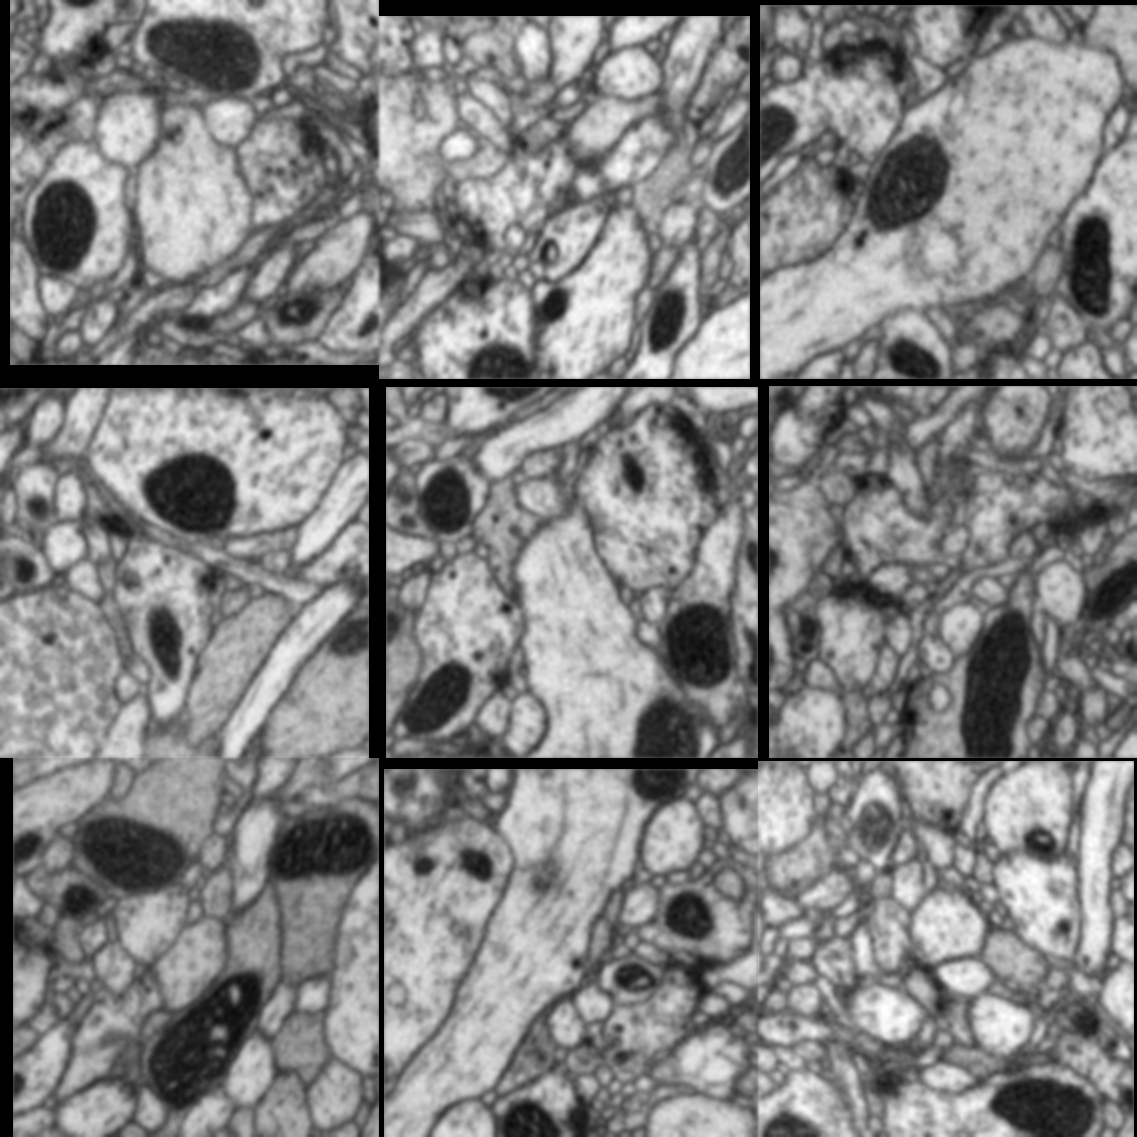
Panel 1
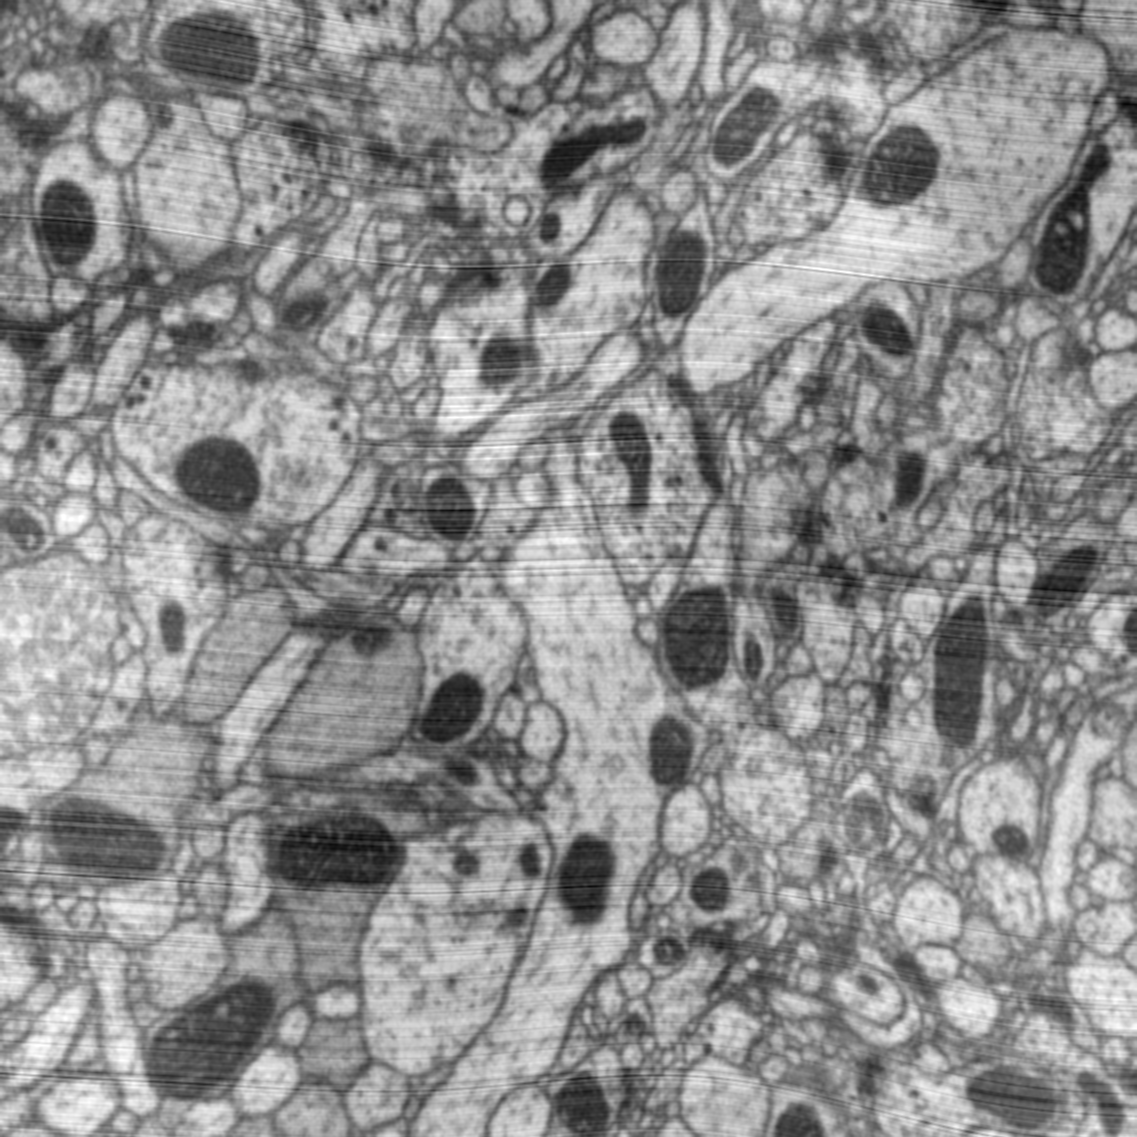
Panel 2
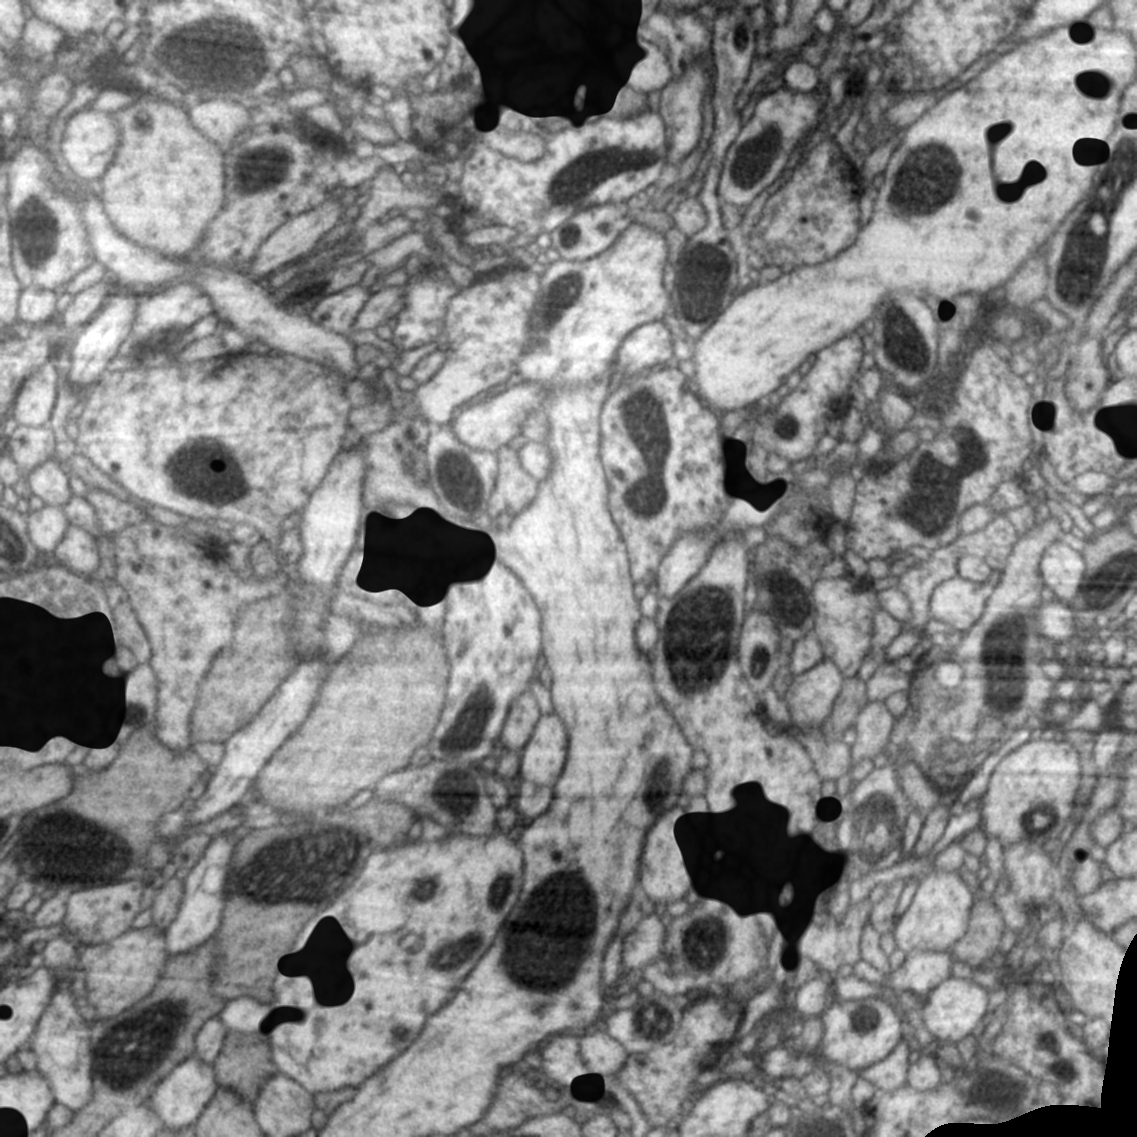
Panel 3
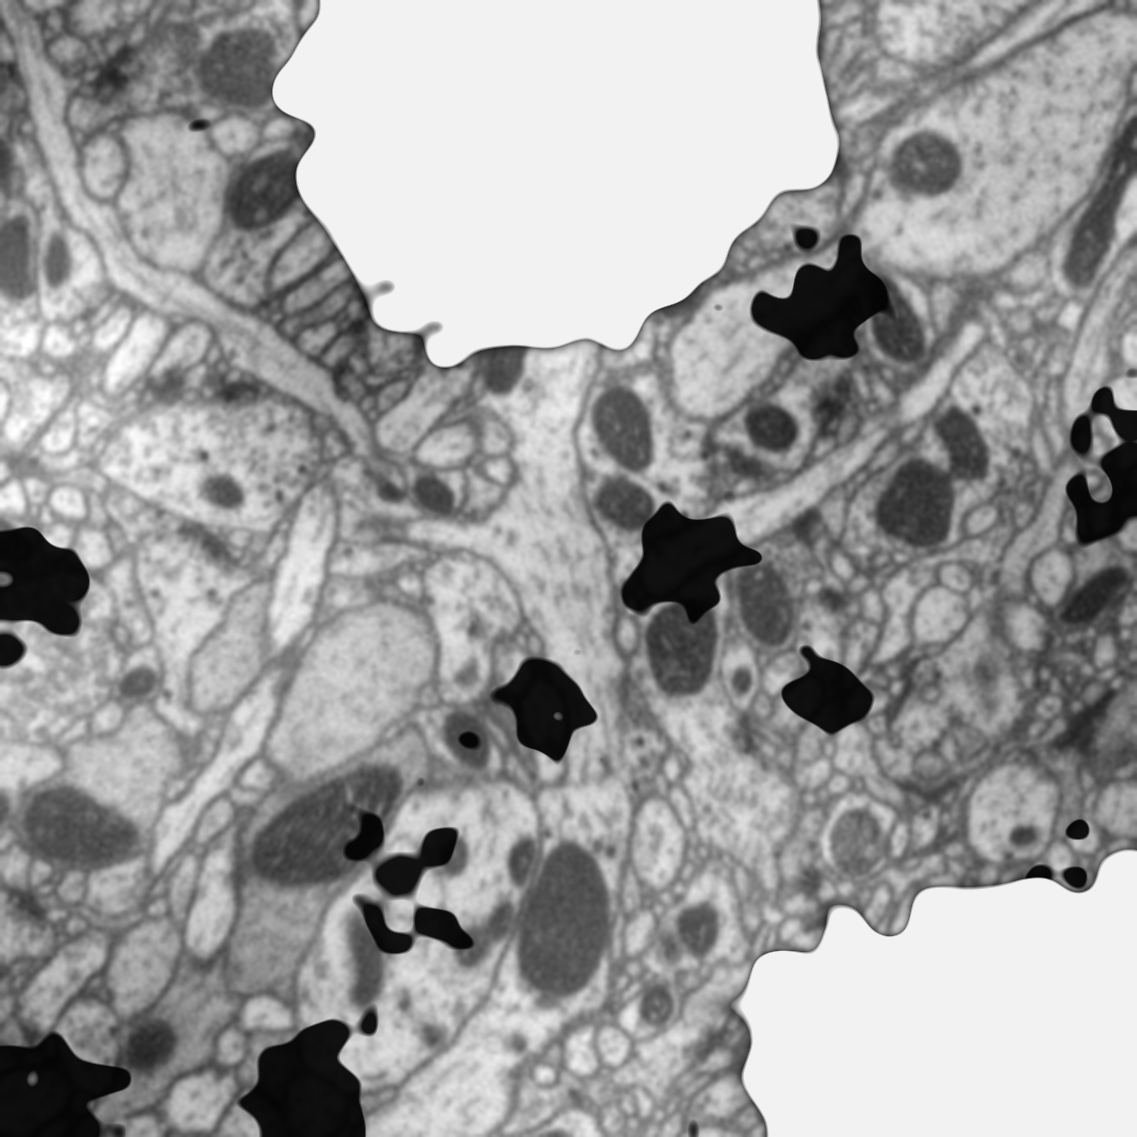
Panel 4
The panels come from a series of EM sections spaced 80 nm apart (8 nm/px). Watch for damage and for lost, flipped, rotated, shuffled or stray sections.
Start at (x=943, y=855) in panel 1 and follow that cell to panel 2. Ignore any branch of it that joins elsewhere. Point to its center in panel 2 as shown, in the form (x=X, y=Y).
(x=913, y=822)

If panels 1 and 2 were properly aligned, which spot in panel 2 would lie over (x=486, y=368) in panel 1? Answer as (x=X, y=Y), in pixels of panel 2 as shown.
(x=495, y=348)

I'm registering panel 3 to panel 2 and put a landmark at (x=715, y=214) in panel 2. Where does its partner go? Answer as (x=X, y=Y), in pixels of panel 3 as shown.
(x=736, y=237)

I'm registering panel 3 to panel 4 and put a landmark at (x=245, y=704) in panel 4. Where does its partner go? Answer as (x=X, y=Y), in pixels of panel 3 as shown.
(x=236, y=745)

